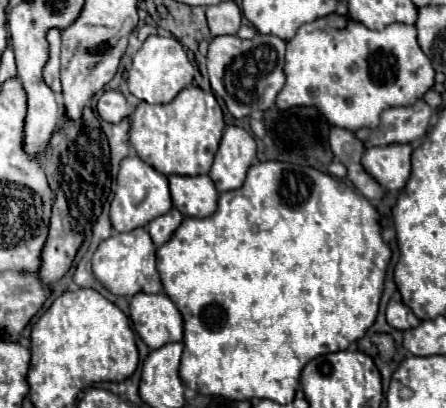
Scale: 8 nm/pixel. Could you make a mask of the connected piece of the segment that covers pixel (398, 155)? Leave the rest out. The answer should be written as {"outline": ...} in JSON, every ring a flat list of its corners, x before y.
{"outline":[[394,143,368,149,362,165,386,191,400,191,410,175,410,159,412,145]]}

